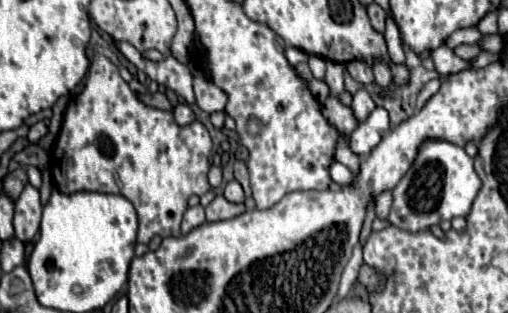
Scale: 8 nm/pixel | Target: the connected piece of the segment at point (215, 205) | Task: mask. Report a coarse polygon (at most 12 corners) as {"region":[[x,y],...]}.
{"region":[[216,196],[206,206],[206,220],[228,220],[246,210],[244,204]]}

